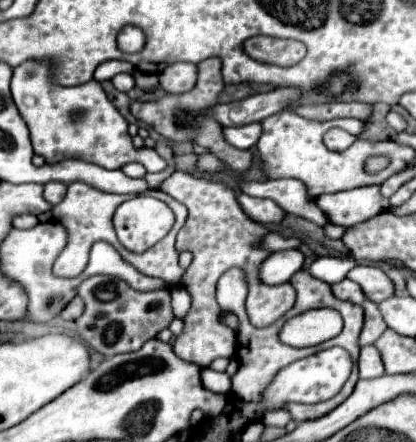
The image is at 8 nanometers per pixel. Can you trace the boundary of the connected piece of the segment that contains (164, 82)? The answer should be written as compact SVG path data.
M171 63L159 73L159 85L167 93L185 93L197 83L195 63Z

